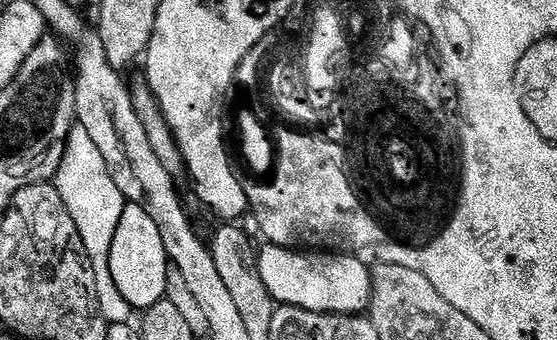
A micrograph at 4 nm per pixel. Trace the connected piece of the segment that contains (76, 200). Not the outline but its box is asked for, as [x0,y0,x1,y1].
[55,123,135,324]

